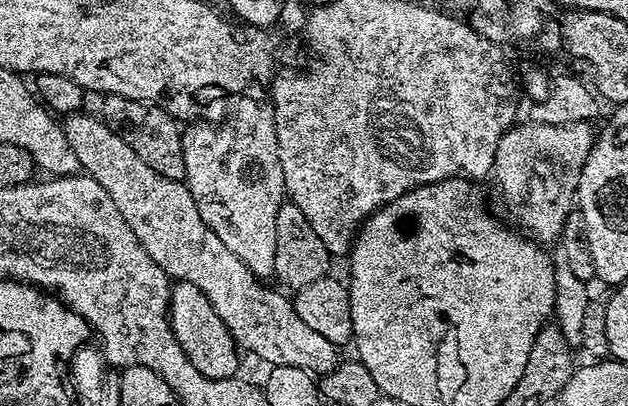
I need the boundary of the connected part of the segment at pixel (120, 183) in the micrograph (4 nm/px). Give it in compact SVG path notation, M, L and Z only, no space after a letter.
M87 113L68 114L62 119L65 140L69 142L69 148L77 152L82 173L97 180L101 188L109 192L109 200L117 204L117 212L125 216L125 224L133 228L137 240L141 240L141 248L145 248L145 252L149 252L149 256L157 260L167 277L197 287L207 297L209 304L213 304L213 310L217 312L217 316L221 316L227 331L236 343L244 351L252 350L261 361L268 362L268 367L292 366L310 371L315 376L322 376L334 370L341 361L337 347L325 340L325 336L313 332L309 324L304 324L301 316L297 316L294 301L288 295L286 298L282 289L270 290L247 265L237 260L237 256L233 256L233 252L229 252L229 248L225 248L225 244L221 244L217 232L213 232L213 228L209 228L209 224L201 220L186 181L169 180L153 172L153 168L149 168L149 164L145 164L145 160L141 160L141 156L137 156L137 152L133 152L133 148L129 148L129 144L125 144L121 136L117 136L117 132L113 132L103 123L102 117L95 115L94 118Z

